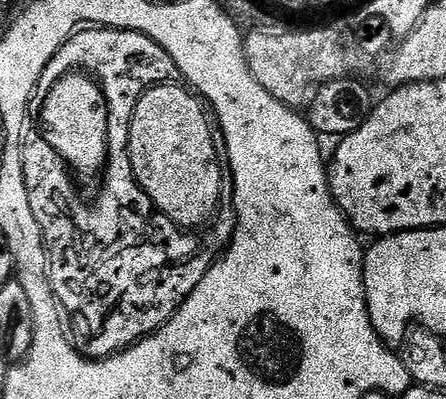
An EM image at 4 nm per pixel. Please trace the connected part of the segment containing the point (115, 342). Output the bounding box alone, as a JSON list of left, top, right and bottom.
[23,27,237,360]

